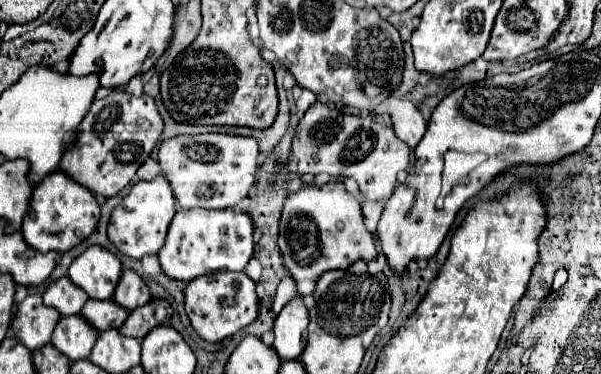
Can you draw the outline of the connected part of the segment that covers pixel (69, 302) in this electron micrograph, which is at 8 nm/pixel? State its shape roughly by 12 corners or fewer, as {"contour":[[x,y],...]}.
{"contour":[[70,278],[54,280],[44,304],[78,314],[88,296]]}

